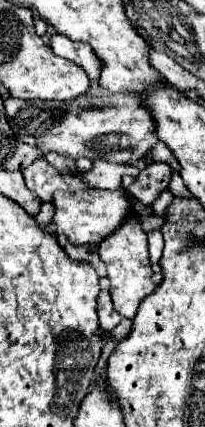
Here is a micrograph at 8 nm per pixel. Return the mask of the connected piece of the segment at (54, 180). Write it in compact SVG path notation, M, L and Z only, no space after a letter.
M45 158L35 160L35 164L31 164L31 168L23 172L23 176L25 176L27 188L37 192L37 196L43 202L53 202L53 194L57 190L75 192L75 190L87 188L87 184L79 174L61 174Z

